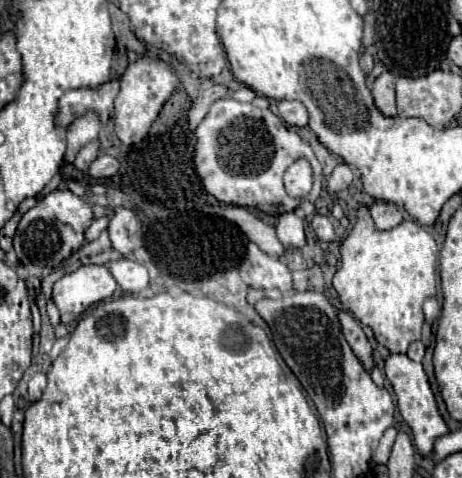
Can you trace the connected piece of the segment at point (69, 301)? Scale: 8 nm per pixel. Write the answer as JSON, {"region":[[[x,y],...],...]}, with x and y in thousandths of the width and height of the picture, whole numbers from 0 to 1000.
{"region":[[[175,556],[141,573],[115,598],[115,632],[132,653],[132,674],[149,678],[184,649],[232,628],[253,607],[253,590],[227,556]]]}

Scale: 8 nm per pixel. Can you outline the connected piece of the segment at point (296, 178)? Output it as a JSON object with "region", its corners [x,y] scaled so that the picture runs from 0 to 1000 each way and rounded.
{"region":[[[639,335],[617,360],[617,397],[673,397],[673,364],[665,335]]]}

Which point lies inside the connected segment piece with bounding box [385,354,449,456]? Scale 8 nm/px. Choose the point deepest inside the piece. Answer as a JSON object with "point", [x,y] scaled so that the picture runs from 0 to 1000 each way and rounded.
{"point":[898,837]}

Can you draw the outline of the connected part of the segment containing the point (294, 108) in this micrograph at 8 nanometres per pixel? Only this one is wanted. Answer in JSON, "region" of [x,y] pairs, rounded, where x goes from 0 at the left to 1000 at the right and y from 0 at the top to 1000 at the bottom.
{"region":[[[613,209],[600,218],[604,226],[604,243],[630,259],[630,264],[665,264],[669,255],[669,238],[665,238],[665,226],[647,213],[647,209]]]}

